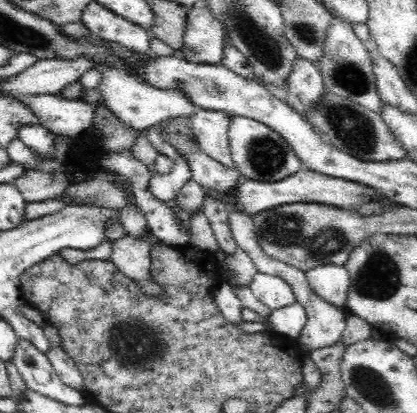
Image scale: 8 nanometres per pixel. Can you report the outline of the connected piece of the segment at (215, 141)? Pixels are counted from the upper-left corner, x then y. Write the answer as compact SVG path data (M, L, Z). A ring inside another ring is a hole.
M195 108L189 120L195 139L207 156L240 173L240 169L232 159L226 134L228 124L230 124L230 115L214 110Z

